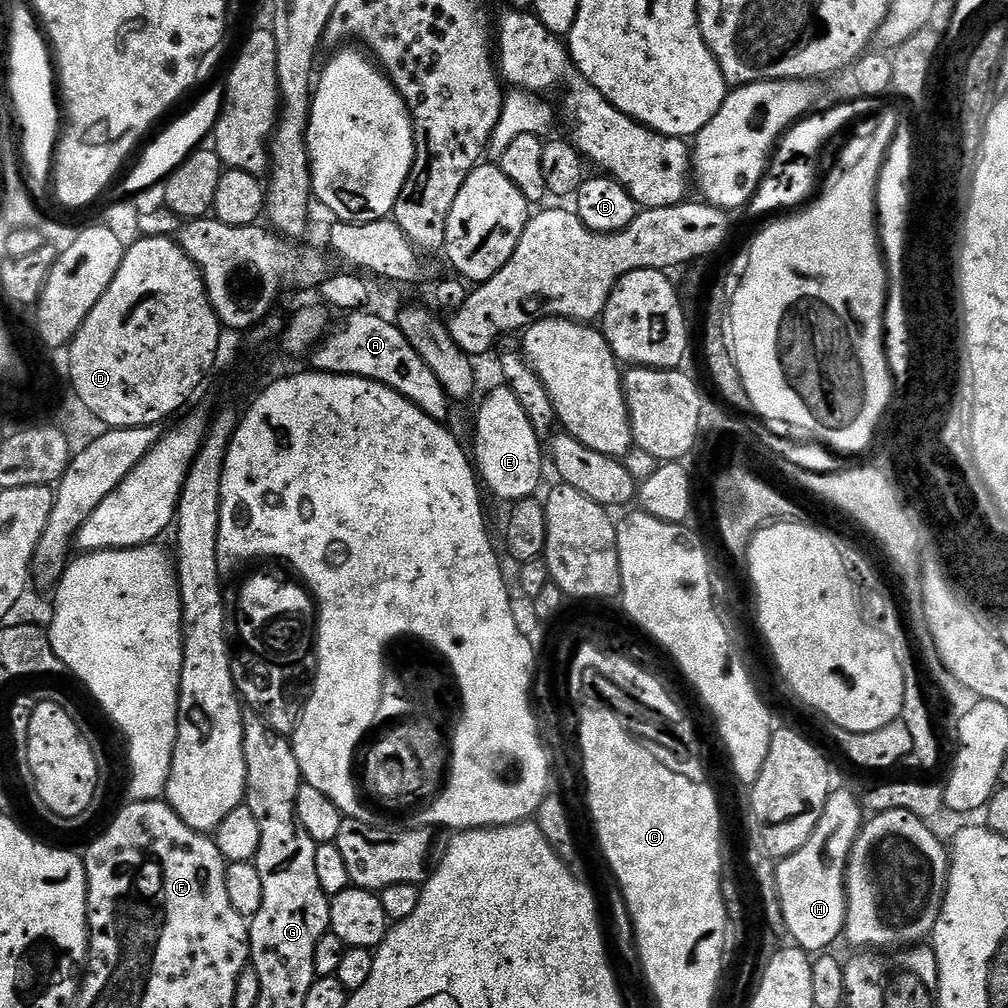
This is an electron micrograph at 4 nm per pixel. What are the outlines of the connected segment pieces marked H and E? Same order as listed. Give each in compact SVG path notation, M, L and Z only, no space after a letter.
M834 790L829 794L826 810L822 810L822 818L818 818L818 826L814 834L810 834L806 846L777 863L778 894L782 902L782 918L786 918L786 930L791 943L809 954L831 949L828 947L844 936L848 909L848 859L865 819L866 813L858 796Z
M499 386L480 404L480 413L476 416L476 456L474 452L474 468L482 481L483 487L488 488L500 500L515 502L526 500L537 495L536 487L540 484L540 444L541 437L537 436L530 418L526 418L526 410L514 398L507 386Z

